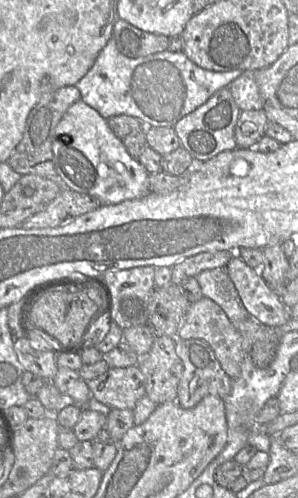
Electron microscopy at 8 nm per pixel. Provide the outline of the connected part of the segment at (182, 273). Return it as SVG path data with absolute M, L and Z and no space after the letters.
M227 250L210 251L188 257L171 268L171 281L173 284L179 285L187 278L196 277L204 270L224 267L228 264L233 252Z

